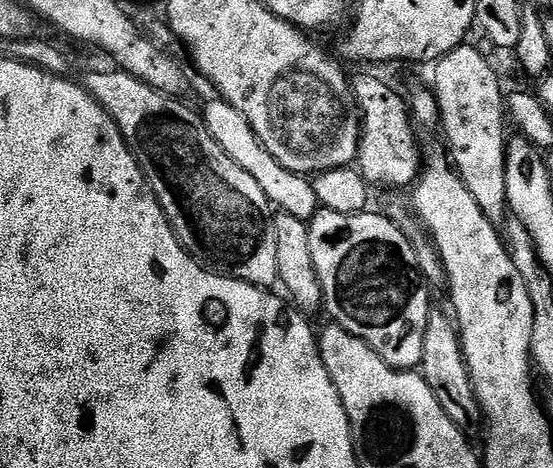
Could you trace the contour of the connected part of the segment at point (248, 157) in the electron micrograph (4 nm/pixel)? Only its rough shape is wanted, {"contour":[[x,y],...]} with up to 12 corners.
{"contour":[[216,97],[208,132],[283,214],[318,214],[313,184],[260,143],[250,121]]}

